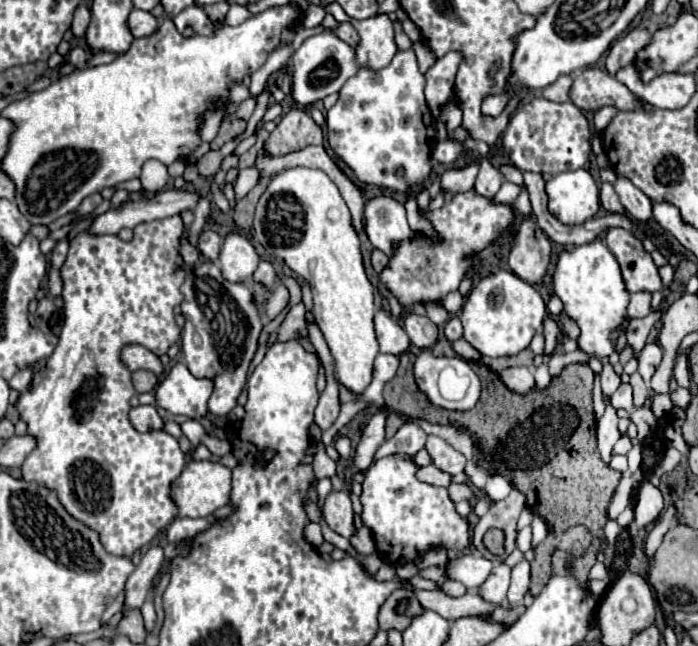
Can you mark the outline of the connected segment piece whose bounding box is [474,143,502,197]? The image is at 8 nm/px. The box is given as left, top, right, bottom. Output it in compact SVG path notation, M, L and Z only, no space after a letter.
M480 143L478 145L478 153L482 155L482 163L480 163L480 173L476 177L476 191L484 197L494 197L502 185L502 173L490 163L488 159L488 145Z

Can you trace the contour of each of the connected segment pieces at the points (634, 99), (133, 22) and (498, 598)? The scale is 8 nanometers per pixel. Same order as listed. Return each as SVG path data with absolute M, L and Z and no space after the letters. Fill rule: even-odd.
M588 67L574 75L570 101L584 111L596 111L604 105L612 105L618 111L632 111L646 105L646 101L634 95L626 85L596 67Z
M132 9L128 15L128 29L134 37L148 37L158 29L158 19L152 17L148 11Z
M500 563L498 567L492 569L490 577L478 587L478 595L488 603L498 605L498 603L504 603L508 585L510 585L510 567Z

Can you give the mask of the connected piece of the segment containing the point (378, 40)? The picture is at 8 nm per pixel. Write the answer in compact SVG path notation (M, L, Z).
M374 15L366 21L352 21L354 29L360 35L358 45L354 47L358 67L384 69L390 65L396 55L394 29L388 15Z

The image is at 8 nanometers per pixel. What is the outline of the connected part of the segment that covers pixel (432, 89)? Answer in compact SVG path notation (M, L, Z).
M448 53L442 59L438 59L426 73L426 103L432 111L432 117L438 119L440 111L444 109L444 105L450 101L452 91L454 91L454 75L458 71L458 63L460 63L462 55L460 53Z

